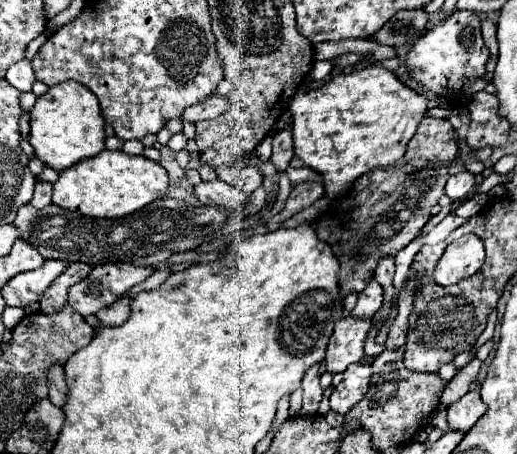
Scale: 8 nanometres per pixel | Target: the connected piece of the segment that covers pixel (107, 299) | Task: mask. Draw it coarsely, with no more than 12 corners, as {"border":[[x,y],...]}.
{"border":[[96,265],[70,287],[68,303],[82,317],[122,299],[156,267]]}

